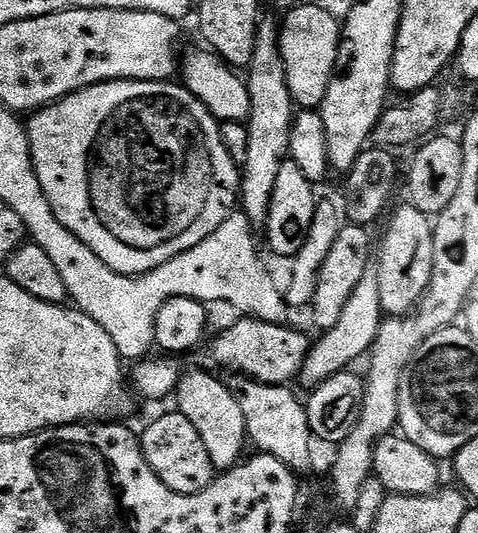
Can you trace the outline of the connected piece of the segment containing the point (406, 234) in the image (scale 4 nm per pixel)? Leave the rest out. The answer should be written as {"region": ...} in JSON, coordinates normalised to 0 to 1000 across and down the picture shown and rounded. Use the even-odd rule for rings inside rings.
{"region":[[[864,386],[833,390],[808,437],[799,443],[799,467],[787,473],[787,501],[795,522],[795,574],[810,595],[843,593],[874,572],[874,561],[904,529],[904,469],[908,424],[902,407]]]}

